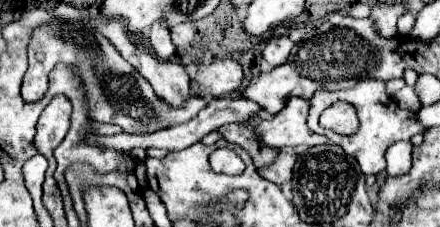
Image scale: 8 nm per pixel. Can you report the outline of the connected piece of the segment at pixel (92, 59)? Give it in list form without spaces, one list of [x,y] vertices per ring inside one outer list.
[[[51,23],[35,29],[29,41],[29,69],[21,85],[23,101],[27,103],[39,101],[45,95],[49,87],[47,75],[59,61],[69,63],[79,73],[81,83],[85,87],[89,117],[99,123],[115,123],[123,127],[123,131],[127,133],[143,135],[143,133],[155,133],[159,129],[167,129],[179,123],[187,123],[191,117],[199,113],[199,109],[207,105],[205,99],[201,97],[197,99],[195,95],[179,109],[167,105],[163,99],[159,99],[153,93],[151,85],[113,49],[113,45],[103,37],[103,33],[97,27],[87,29],[79,23]]]

